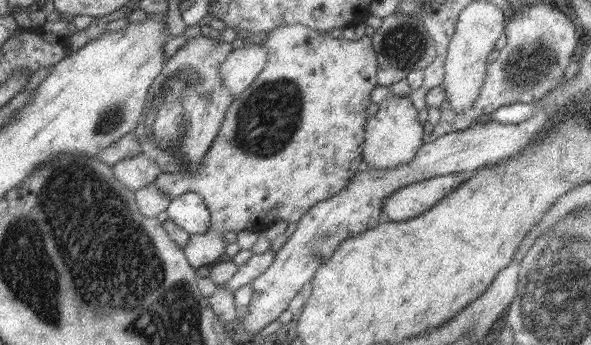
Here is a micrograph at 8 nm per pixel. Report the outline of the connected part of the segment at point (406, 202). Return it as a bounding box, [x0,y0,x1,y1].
[381,174,467,221]

